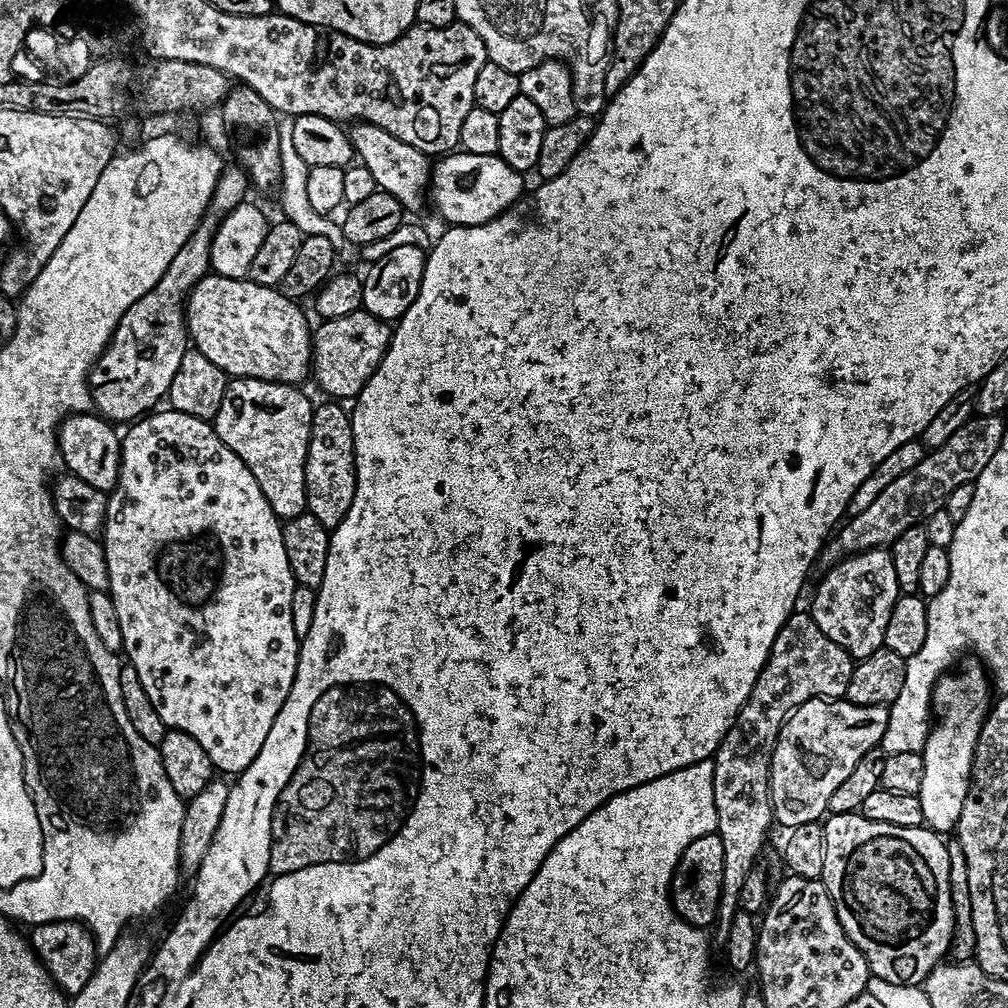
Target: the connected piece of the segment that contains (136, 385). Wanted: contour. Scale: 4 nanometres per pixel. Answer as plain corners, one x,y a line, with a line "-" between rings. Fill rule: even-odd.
225,167
218,178
218,186
214,186
208,209
204,211
194,234
190,234
186,246
182,246
182,250
174,254
170,266
166,266
166,274
158,278
156,285
142,294
142,298
138,298
138,302
134,302
134,306
130,306
126,314
122,314
104,353
88,373
93,405
105,420
135,422
141,416
151,413
159,405
156,403
167,397
170,382
174,382
174,374
178,374
182,354
190,348
186,319
188,296
192,287
203,276
209,275
212,267
212,239
218,226
226,218
226,214
230,214
230,210
245,203
247,196
244,195
247,192
250,192
250,181
243,168

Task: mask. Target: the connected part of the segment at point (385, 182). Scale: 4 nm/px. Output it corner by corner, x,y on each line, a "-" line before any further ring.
356,122
347,129
347,134
352,141
353,153
359,163
373,174
379,191
394,194
394,198
398,198
398,202
409,213
418,211
426,204
432,175
429,153
410,146
410,142
402,142
402,138
394,138
394,134
382,130
382,126

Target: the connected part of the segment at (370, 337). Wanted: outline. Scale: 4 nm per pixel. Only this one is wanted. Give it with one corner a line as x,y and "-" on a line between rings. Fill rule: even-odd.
361,310
342,318
320,320
317,325
312,334
311,375
314,380
316,376
321,390
328,395
325,397
340,402
351,401
360,395
366,382
370,382
386,354
388,343
392,340
389,321
380,320
374,314

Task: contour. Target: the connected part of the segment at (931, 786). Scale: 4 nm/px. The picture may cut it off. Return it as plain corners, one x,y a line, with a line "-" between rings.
944,674
941,675
940,680
937,682
935,689
932,694
932,704
934,705
934,712
940,715
940,725
933,727
928,734
928,741
924,743
923,757
924,757
924,769
922,770
922,786
919,790
919,798
922,802
922,814
924,815
924,824
927,827
931,828
933,832
938,832
941,834
948,834
955,829
956,824
960,821
960,815
962,814
962,806
966,802
966,798
968,797
968,786
972,778
972,761
976,758
976,743
978,742
978,738
980,737
980,726
984,723
984,718
986,713
990,708
990,699
988,700
988,688
990,692
990,684
987,679
984,680
980,676
956,676
951,680
951,675

